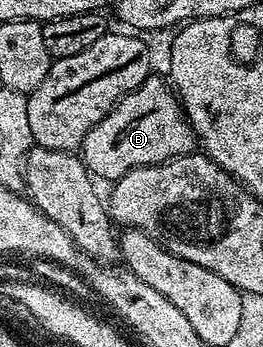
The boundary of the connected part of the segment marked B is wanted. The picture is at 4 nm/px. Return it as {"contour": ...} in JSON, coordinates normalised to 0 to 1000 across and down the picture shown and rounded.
{"contour":[[[574,219],[544,231],[529,254],[479,271],[418,329],[331,380],[300,444],[357,516],[403,513],[403,527],[426,530],[532,478],[586,478],[646,467],[684,444],[738,441],[741,389],[719,366],[719,343],[654,245],[612,225]]]}

